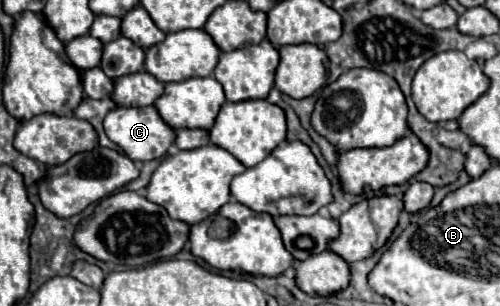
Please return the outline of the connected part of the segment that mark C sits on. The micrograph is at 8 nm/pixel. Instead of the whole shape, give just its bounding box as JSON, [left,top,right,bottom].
[104,106,176,162]

